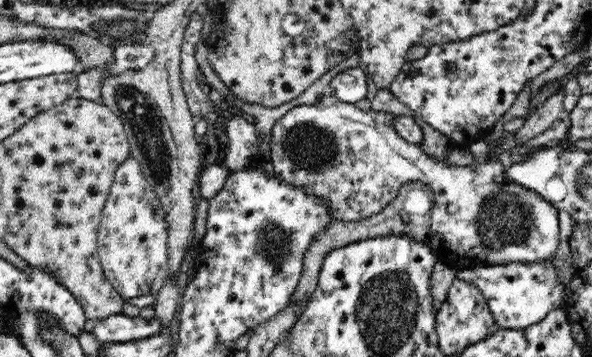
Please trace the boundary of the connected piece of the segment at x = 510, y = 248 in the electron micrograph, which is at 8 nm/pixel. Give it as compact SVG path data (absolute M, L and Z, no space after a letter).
M327 93L318 97L315 103L311 105L297 105L293 107L291 111L287 111L285 115L278 119L271 131L271 152L270 159L274 165L274 175L277 178L283 180L285 183L293 184L295 187L301 187L305 192L317 196L317 198L323 198L329 202L331 206L331 214L333 218L341 221L361 221L361 219L367 219L369 216L377 215L380 211L383 211L398 194L399 188L404 183L413 181L422 181L430 186L433 192L433 205L431 209L431 222L429 231L428 244L431 248L431 252L435 255L438 262L442 262L456 272L469 269L479 265L505 265L508 263L541 263L541 261L547 261L554 257L555 251L557 251L557 245L559 245L559 210L548 201L545 201L544 197L541 197L537 192L530 190L527 187L521 186L515 182L509 181L507 178L507 162L505 161L492 161L487 159L481 164L472 164L465 167L453 167L446 164L446 157L442 161L434 160L426 155L421 150L420 144L411 143L406 139L399 136L399 133L393 126L393 114L382 111L374 111L372 109L364 111L356 107L353 103L345 103L337 97Z

